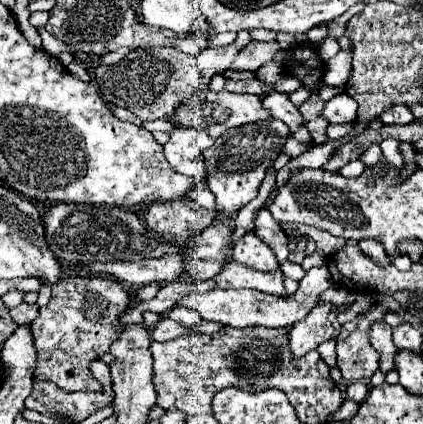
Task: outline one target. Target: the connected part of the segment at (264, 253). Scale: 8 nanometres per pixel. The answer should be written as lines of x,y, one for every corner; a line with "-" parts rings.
253,232
245,234
235,246
233,246
233,254
231,254
233,262
239,262
247,268
253,270
261,270
261,272
271,272
277,270
277,258
275,254
269,250
269,246
265,246

